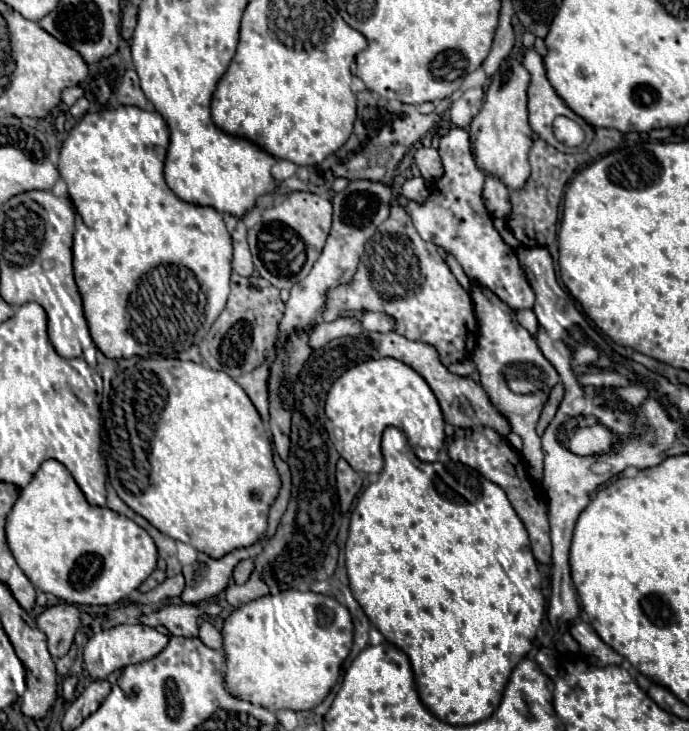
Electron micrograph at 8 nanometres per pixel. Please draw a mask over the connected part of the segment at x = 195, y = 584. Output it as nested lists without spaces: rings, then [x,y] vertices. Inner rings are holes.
[[[261,544],[233,550],[217,560],[207,554],[199,554],[195,564],[183,566],[183,576],[187,584],[181,594],[181,600],[185,604],[197,604],[201,600],[217,596],[219,592],[225,590],[235,564],[245,558],[255,558],[259,552],[261,552]]]

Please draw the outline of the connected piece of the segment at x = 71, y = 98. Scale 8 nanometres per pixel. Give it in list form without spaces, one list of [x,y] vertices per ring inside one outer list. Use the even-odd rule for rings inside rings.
[[[73,86],[73,88],[65,88],[63,92],[61,92],[61,100],[67,104],[67,106],[73,106],[75,104],[75,100],[77,98],[81,98],[85,92],[79,88],[79,86]]]

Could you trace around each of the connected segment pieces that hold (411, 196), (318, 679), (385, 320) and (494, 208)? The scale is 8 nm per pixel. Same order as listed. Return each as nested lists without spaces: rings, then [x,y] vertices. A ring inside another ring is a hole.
[[[415,176],[415,178],[405,180],[405,184],[403,184],[403,188],[401,188],[401,194],[403,194],[407,200],[423,202],[423,200],[429,196],[429,186],[427,186],[427,182],[425,182],[421,176]]]
[[[285,590],[279,594],[267,594],[235,608],[221,628],[225,650],[225,684],[237,692],[239,698],[259,704],[267,710],[311,710],[325,700],[329,690],[339,678],[341,664],[349,656],[353,644],[353,622],[349,610],[335,598],[315,592]]]
[[[365,312],[361,316],[361,324],[365,330],[371,330],[371,332],[383,332],[385,334],[385,332],[395,330],[395,320],[383,312]]]
[[[485,176],[483,202],[485,202],[485,206],[493,218],[507,218],[511,214],[509,188],[493,176]]]

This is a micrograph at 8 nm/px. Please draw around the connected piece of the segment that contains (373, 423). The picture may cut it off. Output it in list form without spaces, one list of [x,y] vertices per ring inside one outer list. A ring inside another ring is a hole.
[[[395,358],[371,359],[347,370],[341,378],[337,378],[337,382],[329,390],[325,402],[325,414],[327,416],[325,426],[330,440],[337,448],[337,452],[357,472],[369,474],[369,472],[382,470],[381,434],[387,426],[395,426],[403,430],[409,438],[409,446],[423,462],[435,462],[437,452],[445,444],[445,422],[435,394],[429,390],[429,384],[415,370],[409,370],[409,366],[397,362]]]

